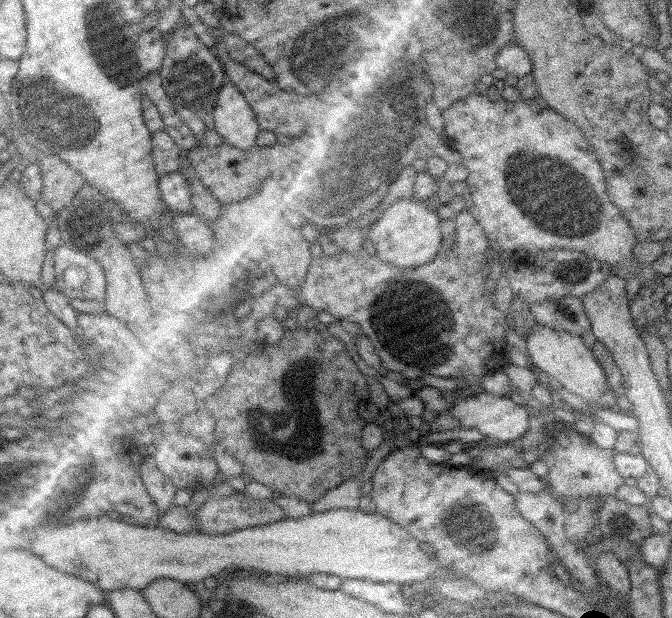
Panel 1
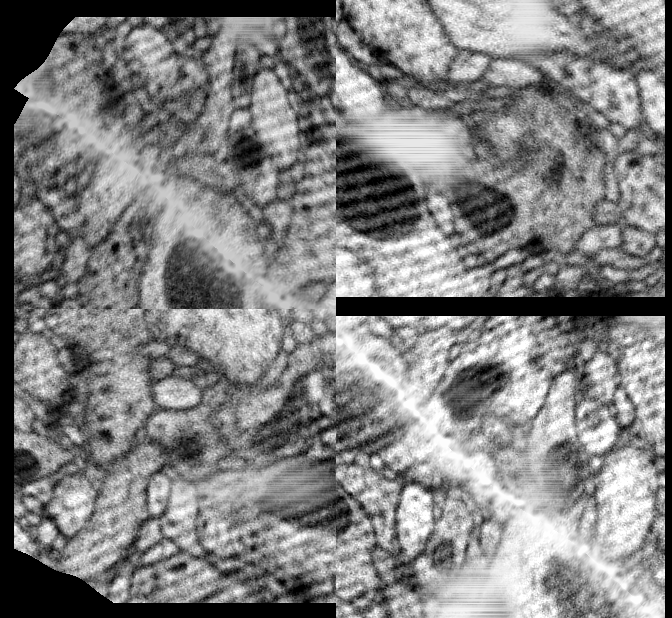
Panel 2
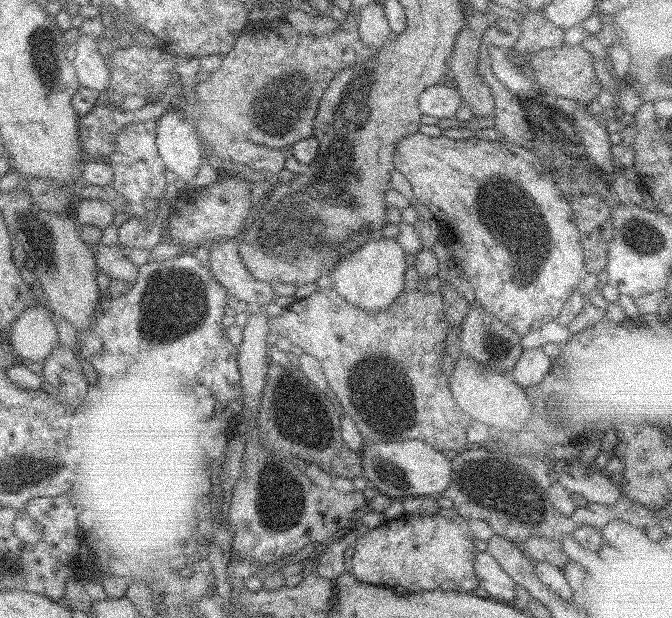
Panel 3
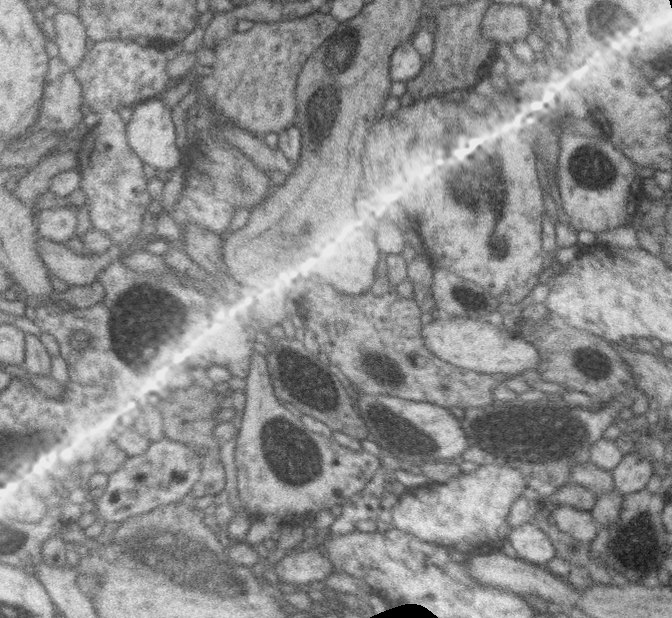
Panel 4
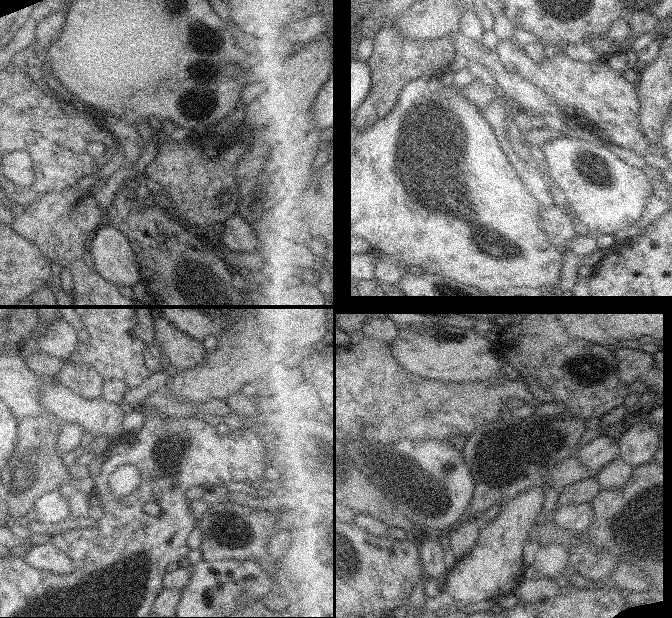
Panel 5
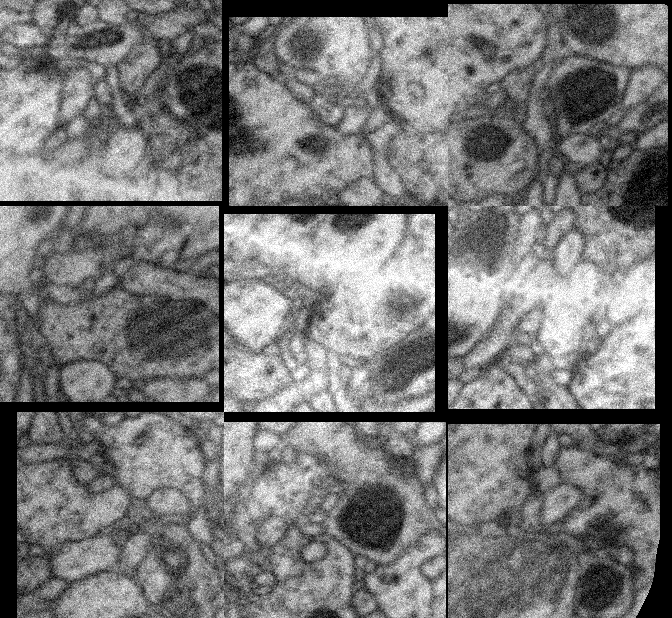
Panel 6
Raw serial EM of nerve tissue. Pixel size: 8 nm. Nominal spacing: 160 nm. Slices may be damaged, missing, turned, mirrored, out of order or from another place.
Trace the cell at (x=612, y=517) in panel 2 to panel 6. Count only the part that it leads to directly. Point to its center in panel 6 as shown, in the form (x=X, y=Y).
(x=99, y=601)

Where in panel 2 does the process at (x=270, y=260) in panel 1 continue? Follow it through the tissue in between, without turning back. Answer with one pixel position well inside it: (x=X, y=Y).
(x=429, y=354)

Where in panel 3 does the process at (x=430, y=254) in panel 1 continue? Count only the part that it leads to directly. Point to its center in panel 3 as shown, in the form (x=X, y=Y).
(x=370, y=279)

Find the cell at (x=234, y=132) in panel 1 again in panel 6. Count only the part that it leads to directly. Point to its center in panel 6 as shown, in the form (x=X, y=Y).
(x=90, y=382)

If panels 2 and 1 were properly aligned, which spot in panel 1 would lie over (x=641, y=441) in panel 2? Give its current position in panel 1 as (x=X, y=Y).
(x=20, y=280)

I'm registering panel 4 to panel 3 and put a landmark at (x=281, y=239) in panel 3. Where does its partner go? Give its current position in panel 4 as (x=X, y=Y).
(x=271, y=246)

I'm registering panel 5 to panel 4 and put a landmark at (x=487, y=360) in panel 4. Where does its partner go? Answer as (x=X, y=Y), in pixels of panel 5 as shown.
(x=488, y=372)

